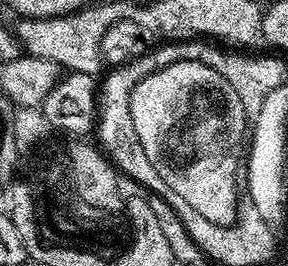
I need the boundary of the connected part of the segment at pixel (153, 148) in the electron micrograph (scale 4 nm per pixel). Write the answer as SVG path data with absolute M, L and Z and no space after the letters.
M175 64L175 68L167 68L167 72L151 76L151 80L143 80L139 92L135 92L135 128L139 128L139 136L143 136L147 156L151 156L155 168L167 176L167 184L171 184L175 192L183 192L201 218L226 226L235 222L239 209L241 193L235 188L235 167L238 164L240 167L239 155L242 157L245 152L249 117L233 86L223 84L215 73L199 68L199 64Z

